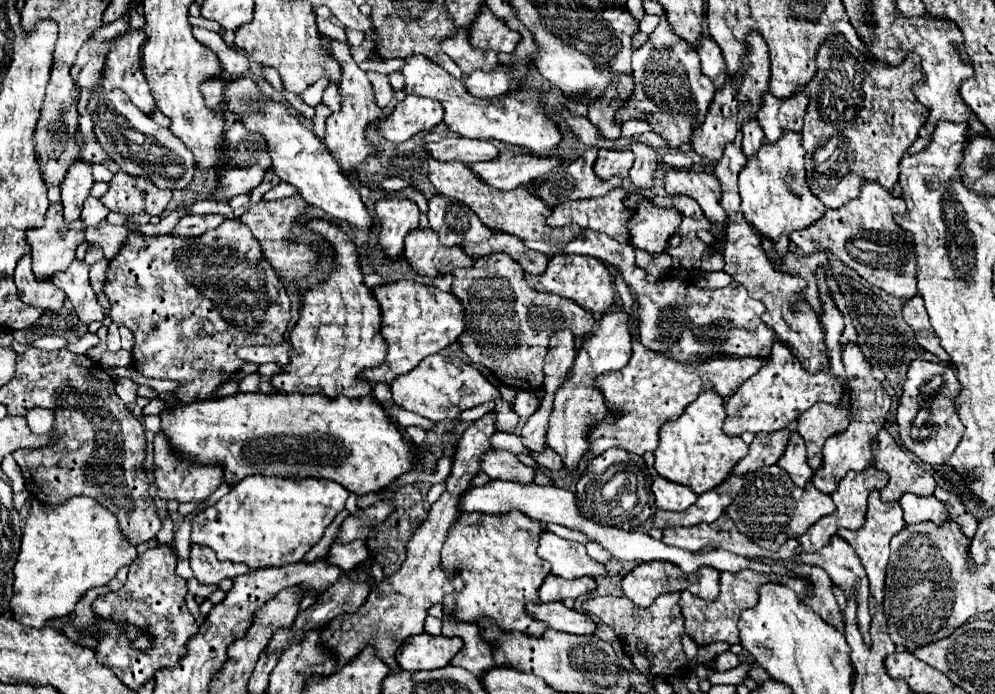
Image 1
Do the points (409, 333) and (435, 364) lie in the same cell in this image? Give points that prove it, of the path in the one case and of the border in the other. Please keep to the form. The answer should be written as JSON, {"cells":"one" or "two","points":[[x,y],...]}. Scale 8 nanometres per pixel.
{"cells":"two","points":[[390,384],[396,380],[396,377],[415,370],[427,356],[439,353]]}

